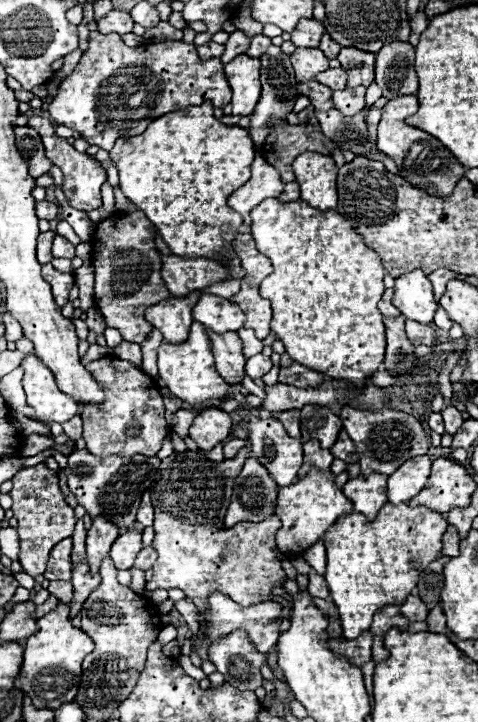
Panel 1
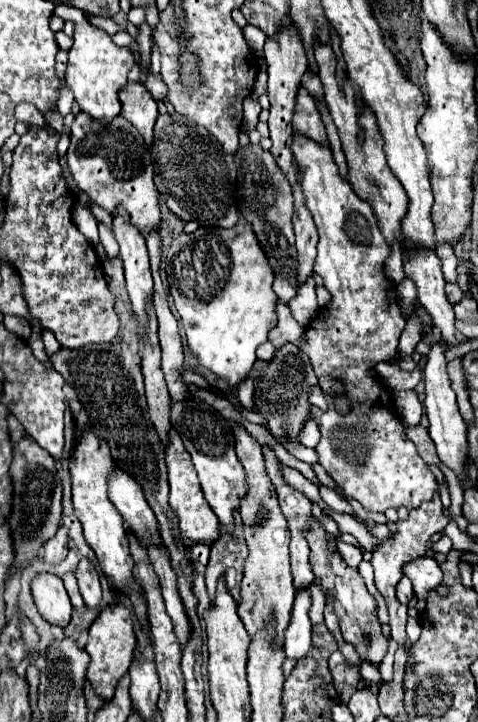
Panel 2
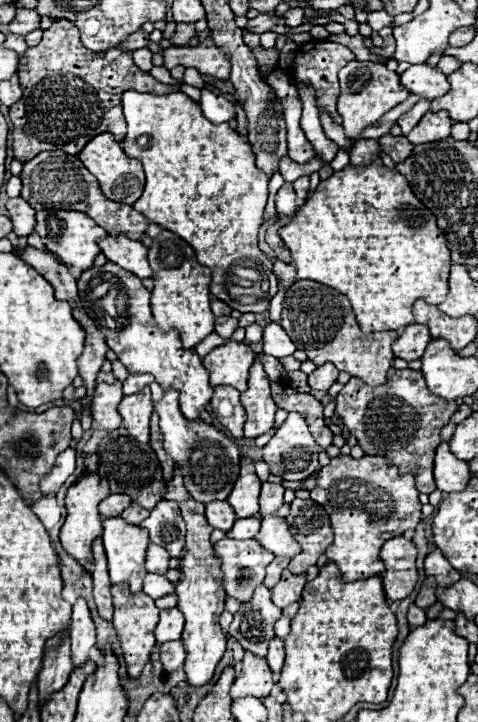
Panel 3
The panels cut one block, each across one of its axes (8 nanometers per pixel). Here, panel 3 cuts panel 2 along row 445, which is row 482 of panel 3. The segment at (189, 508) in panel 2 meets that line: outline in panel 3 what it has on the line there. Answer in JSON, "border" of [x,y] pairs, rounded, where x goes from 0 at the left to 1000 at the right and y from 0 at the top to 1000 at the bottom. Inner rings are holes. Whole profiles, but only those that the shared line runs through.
{"border":[[[326,571],[314,579],[314,618],[326,626],[335,643],[339,643],[339,654],[343,654],[343,668],[347,670],[347,693],[364,693],[377,701],[377,712],[393,729],[389,737],[389,756],[385,756],[385,770],[377,773],[377,806],[368,812],[368,823],[372,823],[372,845],[385,850],[389,864],[385,864],[385,878],[381,878],[381,889],[389,898],[389,914],[385,914],[385,931],[389,931],[389,942],[402,953],[418,953],[427,947],[435,947],[444,942],[448,925],[460,917],[469,900],[473,900],[473,881],[464,878],[464,870],[456,864],[456,853],[469,848],[469,831],[473,831],[473,820],[464,814],[460,806],[460,778],[456,773],[444,770],[444,753],[439,753],[439,737],[444,731],[431,723],[427,715],[427,698],[406,695],[406,690],[393,690],[397,684],[385,676],[381,668],[381,657],[377,651],[368,651],[364,662],[360,662],[360,651],[364,651],[364,640],[356,637],[356,632],[343,626],[339,620],[339,604],[335,604],[335,593],[331,593],[331,576]]]}

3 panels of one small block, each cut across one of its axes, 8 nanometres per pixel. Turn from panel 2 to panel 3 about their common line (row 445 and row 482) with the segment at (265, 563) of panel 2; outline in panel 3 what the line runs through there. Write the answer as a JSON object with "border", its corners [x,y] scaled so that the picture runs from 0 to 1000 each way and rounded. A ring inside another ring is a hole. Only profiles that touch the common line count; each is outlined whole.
{"border":[[[510,634],[502,645],[502,659],[473,690],[481,701],[490,704],[498,717],[523,717],[540,709],[540,684],[544,684],[544,665],[531,654],[531,637]]]}

